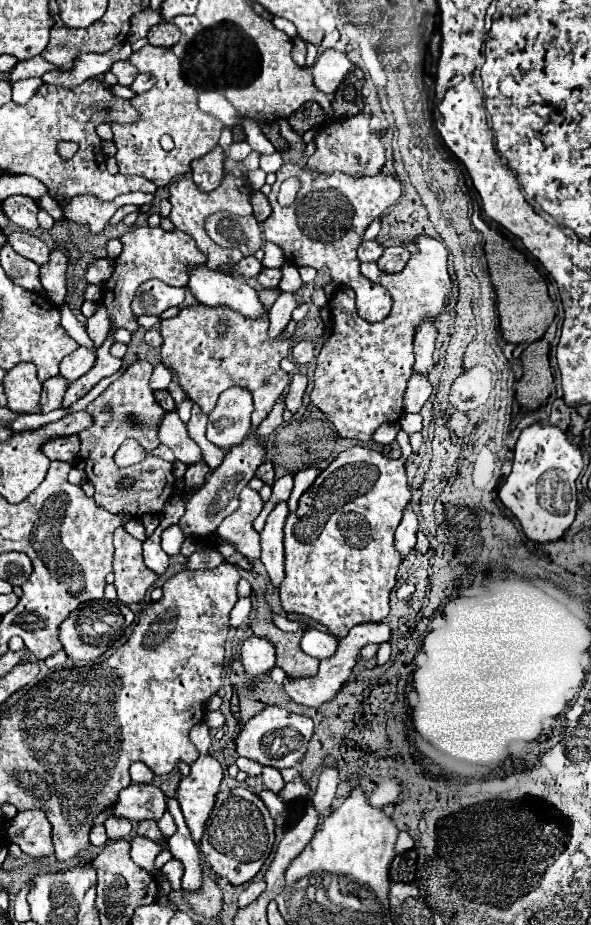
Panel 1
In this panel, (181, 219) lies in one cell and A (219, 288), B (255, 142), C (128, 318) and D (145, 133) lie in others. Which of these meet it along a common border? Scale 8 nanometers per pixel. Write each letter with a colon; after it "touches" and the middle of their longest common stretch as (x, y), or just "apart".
A: touches (209, 267)
B: apart
C: touches (194, 242)
D: touches (177, 178)

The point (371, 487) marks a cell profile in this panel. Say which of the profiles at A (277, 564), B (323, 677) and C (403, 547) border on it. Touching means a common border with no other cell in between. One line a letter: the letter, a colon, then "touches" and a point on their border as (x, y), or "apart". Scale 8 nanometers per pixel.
A: touches (284, 550)
B: touches (360, 623)
C: touches (394, 533)

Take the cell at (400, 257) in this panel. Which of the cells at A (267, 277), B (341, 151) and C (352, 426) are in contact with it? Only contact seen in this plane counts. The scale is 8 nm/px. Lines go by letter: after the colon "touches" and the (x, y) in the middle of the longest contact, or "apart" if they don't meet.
A: apart
B: apart
C: touches (392, 272)

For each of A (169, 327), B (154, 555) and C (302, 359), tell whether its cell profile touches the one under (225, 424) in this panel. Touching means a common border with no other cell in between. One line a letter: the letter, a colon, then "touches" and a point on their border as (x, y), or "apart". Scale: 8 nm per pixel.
A: touches (249, 393)
B: apart
C: apart

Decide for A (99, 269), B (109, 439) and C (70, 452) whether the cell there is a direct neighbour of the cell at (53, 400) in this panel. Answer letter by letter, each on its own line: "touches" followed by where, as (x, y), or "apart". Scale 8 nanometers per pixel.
A: apart
B: apart
C: apart

